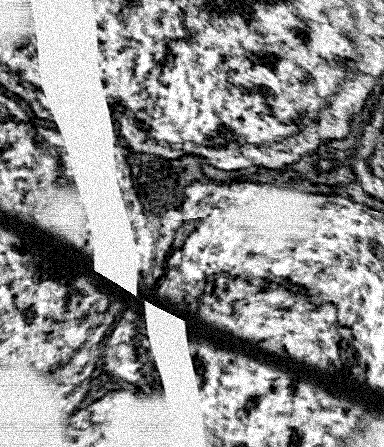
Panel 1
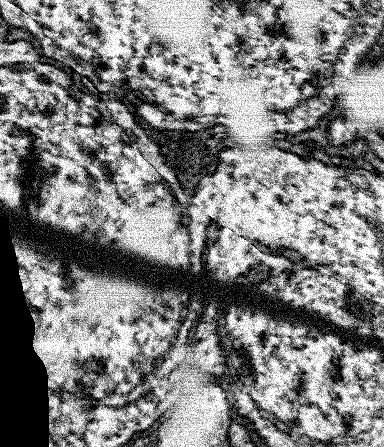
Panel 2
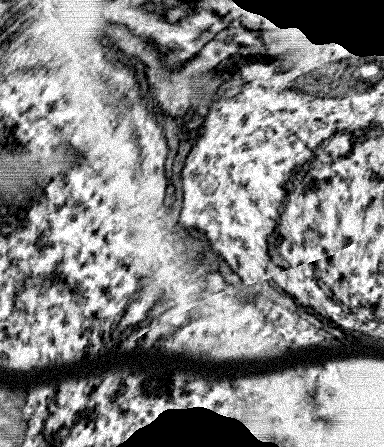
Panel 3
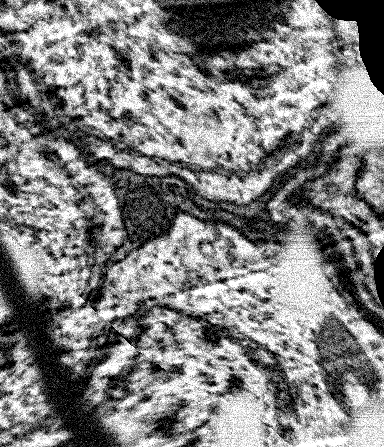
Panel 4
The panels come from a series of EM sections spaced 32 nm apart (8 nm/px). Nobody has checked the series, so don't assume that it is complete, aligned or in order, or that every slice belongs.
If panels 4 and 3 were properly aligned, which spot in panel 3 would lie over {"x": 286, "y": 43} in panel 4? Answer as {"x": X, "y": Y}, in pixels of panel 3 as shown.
{"x": 35, "y": 124}

